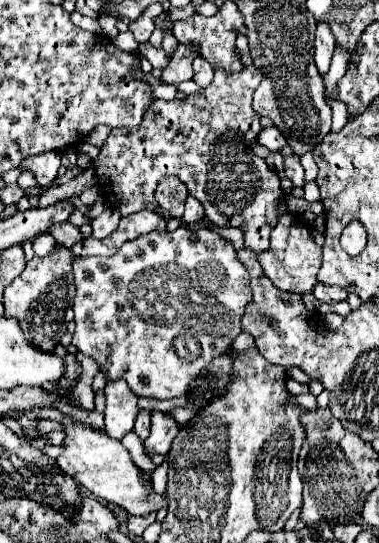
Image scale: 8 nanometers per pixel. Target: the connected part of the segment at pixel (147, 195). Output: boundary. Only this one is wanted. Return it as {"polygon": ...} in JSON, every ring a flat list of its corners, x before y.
{"polygon":[[254,64,244,65,239,74,227,74,217,65,213,82,183,100,155,100,149,110,143,116,143,122,139,126,129,128,113,128,107,142,101,148,101,154,95,158,93,168,99,180,99,188,107,202,121,212,121,216,129,216,133,212,141,210,157,210,159,204,155,202,153,190,157,182,169,174,179,176,187,188,189,194,195,196,203,208,209,222,213,222,219,228,239,228,243,230,245,246,253,252,261,254,269,246,269,234,279,222,283,214,287,214,285,208,285,194,279,188,279,176,271,172,265,160,255,156,251,152,251,142,257,140,257,134,261,130,259,118,251,108,251,98,259,86,263,75]]}

